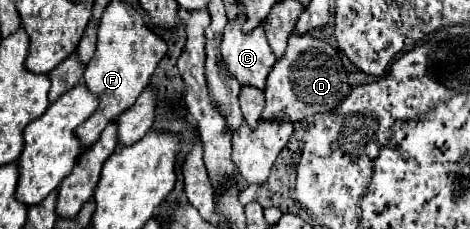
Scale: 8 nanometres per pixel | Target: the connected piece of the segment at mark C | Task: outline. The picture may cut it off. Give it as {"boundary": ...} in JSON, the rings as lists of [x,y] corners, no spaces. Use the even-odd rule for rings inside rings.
{"boundary":[[[238,16],[238,18],[234,18],[230,22],[230,26],[224,28],[224,36],[222,36],[222,42],[220,42],[220,60],[222,60],[224,68],[226,68],[226,72],[232,78],[236,78],[240,82],[240,86],[264,88],[266,78],[268,78],[276,58],[274,58],[274,54],[270,54],[266,34],[264,34],[262,26],[258,26],[250,34],[244,34],[242,24],[244,24],[244,16]]]}

